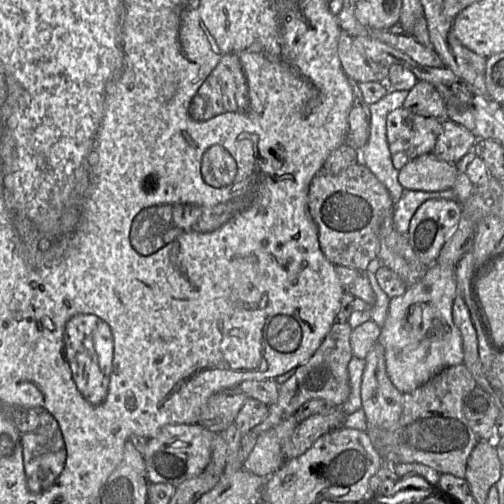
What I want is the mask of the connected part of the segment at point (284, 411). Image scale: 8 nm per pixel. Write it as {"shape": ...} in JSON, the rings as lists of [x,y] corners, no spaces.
{"shape":[[[336,321],[312,357],[298,366],[290,378],[279,384],[278,398],[276,402],[269,405],[267,418],[242,436],[239,449],[242,462],[246,461],[262,433],[294,415],[304,403],[312,399],[323,399],[333,406],[341,407],[347,400],[350,394],[348,363],[353,357],[350,343],[351,331],[352,328],[348,322]]]}

